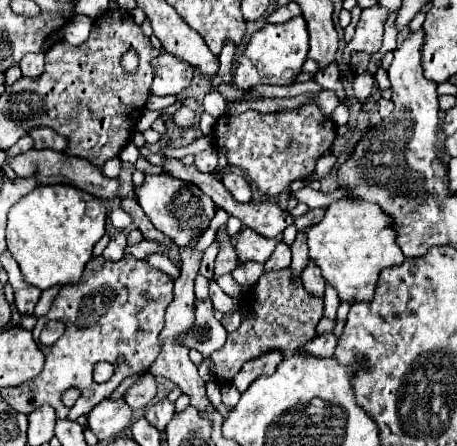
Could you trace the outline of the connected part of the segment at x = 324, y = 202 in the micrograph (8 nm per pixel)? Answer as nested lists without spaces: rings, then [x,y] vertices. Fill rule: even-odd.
[[[304,187],[304,189],[300,189],[300,191],[294,191],[292,193],[292,197],[294,199],[298,199],[300,203],[306,203],[310,209],[312,207],[328,207],[330,203],[334,203],[334,201],[338,201],[338,199],[342,199],[346,193],[342,193],[342,189],[336,189],[334,193],[320,193],[320,191],[314,191],[314,189],[310,189],[310,187]]]

